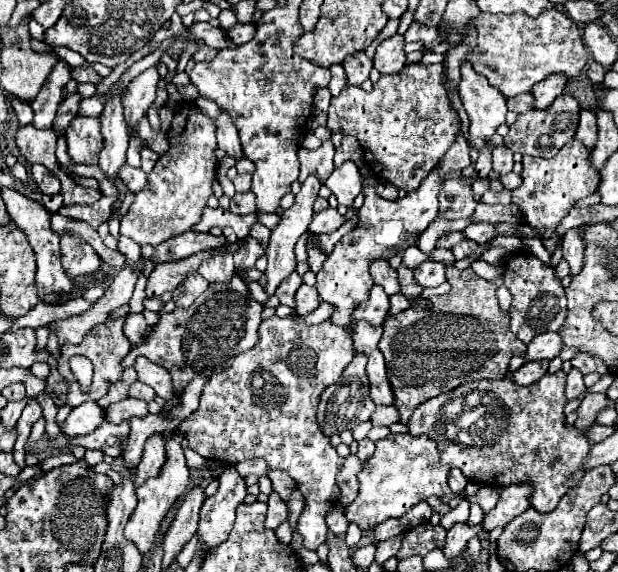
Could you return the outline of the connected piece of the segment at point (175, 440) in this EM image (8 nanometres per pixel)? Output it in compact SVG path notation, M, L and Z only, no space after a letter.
M175 430L171 438L165 438L165 464L159 472L159 476L151 478L151 480L145 480L139 488L137 488L137 498L139 498L139 504L135 508L135 512L131 514L127 526L125 526L125 536L127 540L135 542L137 548L141 550L141 554L147 554L153 544L155 544L155 534L159 530L159 524L161 520L165 518L167 510L173 506L173 502L187 490L187 484L189 484L189 468L185 464L185 456L183 456L183 448L181 448L181 440L185 438L183 432Z

